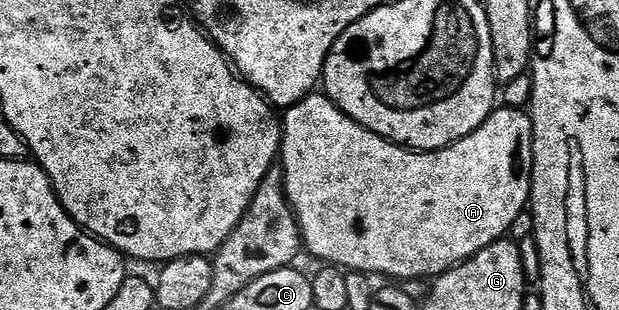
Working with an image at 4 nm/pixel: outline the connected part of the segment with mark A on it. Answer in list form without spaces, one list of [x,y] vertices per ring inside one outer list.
[[[322,92],[310,93],[302,97],[296,105],[282,114],[283,144],[281,146],[281,168],[283,170],[283,188],[287,191],[287,202],[295,210],[295,218],[299,220],[299,231],[303,234],[303,244],[306,252],[320,257],[320,262],[347,271],[365,273],[387,277],[383,279],[398,279],[400,282],[408,281],[414,277],[420,279],[434,279],[448,273],[455,265],[469,260],[477,251],[489,247],[494,241],[504,240],[509,234],[513,219],[517,218],[523,210],[528,208],[531,199],[531,172],[533,171],[533,123],[530,112],[522,109],[496,108],[477,131],[470,133],[465,139],[455,141],[443,149],[434,151],[412,151],[395,145],[384,137],[379,137],[373,131],[361,127],[349,115],[345,115]]]

